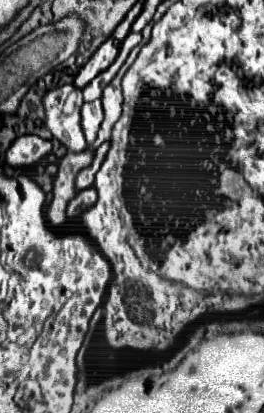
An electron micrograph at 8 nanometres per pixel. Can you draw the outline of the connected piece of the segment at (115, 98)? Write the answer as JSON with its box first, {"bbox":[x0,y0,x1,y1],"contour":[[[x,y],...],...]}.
{"bbox":[92,47,140,149],"contour":[[[136,47],[132,51],[132,55],[126,59],[126,63],[122,65],[122,69],[118,71],[118,75],[112,79],[112,83],[104,89],[102,93],[102,105],[104,105],[104,123],[100,125],[100,131],[98,131],[98,139],[92,143],[92,147],[96,149],[100,143],[108,141],[110,139],[110,133],[112,133],[112,127],[114,123],[120,119],[122,115],[122,103],[124,103],[124,95],[122,95],[122,77],[124,73],[130,69],[130,65],[134,63],[136,55],[138,55],[140,47]]]}

